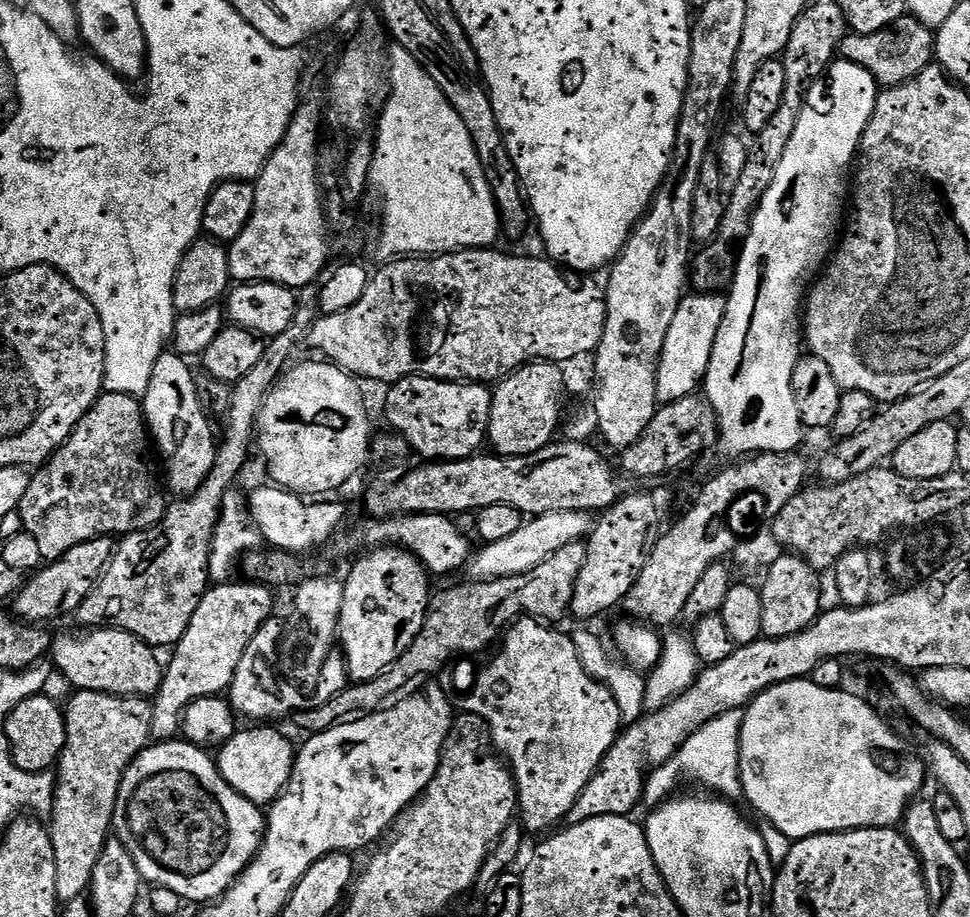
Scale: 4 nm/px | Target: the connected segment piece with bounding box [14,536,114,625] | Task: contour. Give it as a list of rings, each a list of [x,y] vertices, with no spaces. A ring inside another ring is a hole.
[[[99,536],[90,542],[82,542],[82,546],[74,546],[62,558],[45,563],[31,577],[32,580],[23,585],[14,597],[14,612],[19,619],[30,623],[43,625],[44,620],[52,620],[55,616],[75,613],[80,603],[88,596],[88,592],[99,580],[108,563],[112,561],[114,540],[111,536]]]

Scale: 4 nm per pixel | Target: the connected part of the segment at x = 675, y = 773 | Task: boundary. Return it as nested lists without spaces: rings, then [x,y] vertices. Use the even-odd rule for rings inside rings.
[[[727,712],[702,726],[685,742],[671,760],[667,760],[663,766],[653,768],[644,786],[644,800],[659,806],[664,803],[666,794],[677,791],[683,780],[697,780],[701,789],[715,794],[720,798],[727,798],[736,802],[744,795],[744,787],[740,781],[740,731],[744,721],[744,712]],[[668,792],[668,793],[664,793]]]

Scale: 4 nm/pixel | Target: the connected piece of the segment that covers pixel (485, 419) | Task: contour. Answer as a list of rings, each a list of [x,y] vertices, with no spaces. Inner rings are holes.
[[[406,376],[403,380],[395,381],[391,385],[392,388],[388,392],[388,397],[384,400],[384,412],[388,415],[388,424],[393,428],[391,431],[393,433],[401,432],[402,435],[408,439],[408,444],[416,452],[421,452],[424,458],[429,461],[435,462],[437,460],[464,460],[470,455],[473,455],[477,451],[476,448],[481,443],[485,443],[486,437],[488,435],[488,423],[490,422],[490,406],[492,405],[492,392],[489,391],[483,383],[480,382],[453,382],[450,380],[433,380],[426,376]]]

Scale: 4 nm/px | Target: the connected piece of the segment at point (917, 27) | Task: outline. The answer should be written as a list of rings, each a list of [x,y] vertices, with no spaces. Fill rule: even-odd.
[[[911,14],[898,18],[888,28],[878,30],[874,34],[845,36],[838,49],[839,55],[845,60],[854,62],[866,70],[876,80],[877,85],[891,86],[903,80],[914,78],[922,69],[929,67],[934,60],[934,32],[922,21]]]

